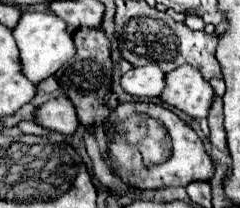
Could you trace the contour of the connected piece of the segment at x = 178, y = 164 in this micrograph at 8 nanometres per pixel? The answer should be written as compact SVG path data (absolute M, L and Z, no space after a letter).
M154 104L154 118L162 120L162 124L166 126L170 138L172 138L172 156L160 164L154 166L146 166L144 160L136 160L136 156L132 156L132 150L128 154L126 148L126 140L120 134L120 124L116 126L114 136L108 140L108 152L112 158L112 170L116 176L120 176L126 184L136 186L136 188L144 188L144 190L156 190L156 188L164 188L164 186L186 186L194 180L208 180L214 174L214 166L210 156L204 150L202 140L198 138L198 134L186 124L182 122L174 112L170 112L168 108Z

